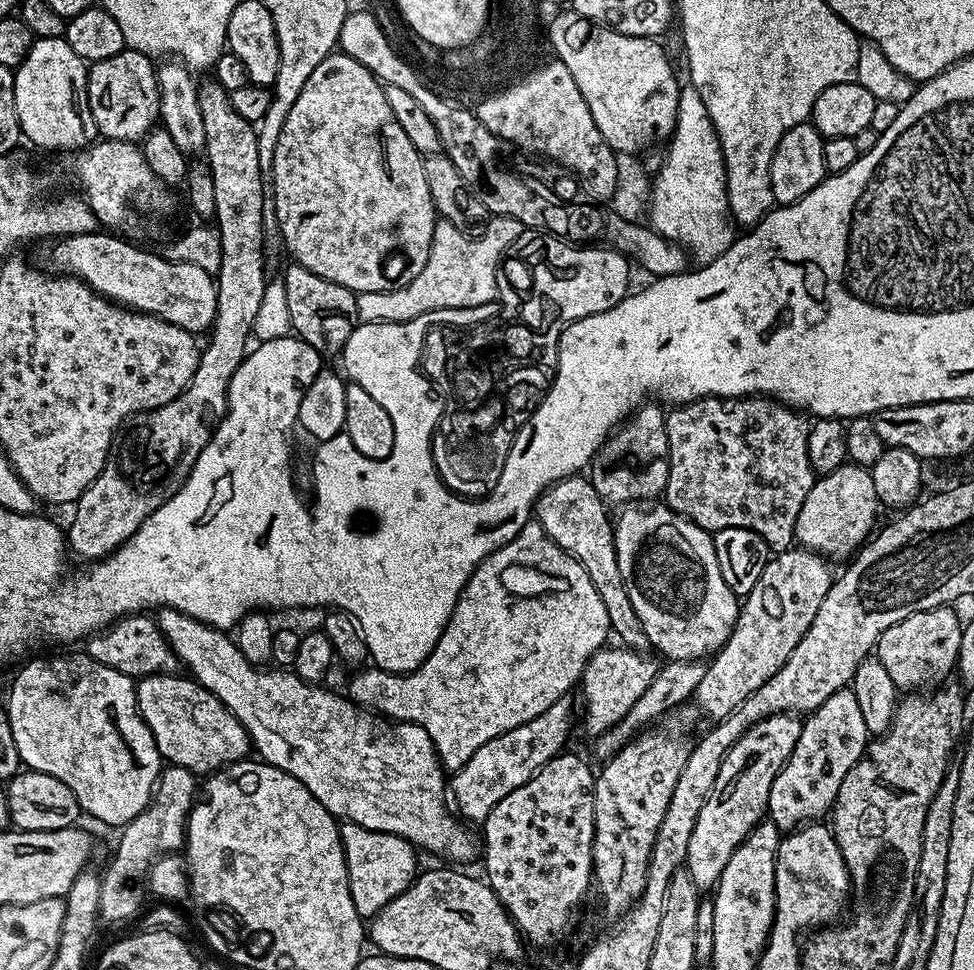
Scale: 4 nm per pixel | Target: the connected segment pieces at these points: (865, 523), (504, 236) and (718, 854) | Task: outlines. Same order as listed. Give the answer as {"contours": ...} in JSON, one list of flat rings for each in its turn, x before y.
{"contours":[[[845,462,838,470,823,473,806,494,802,510,798,510,795,543,825,558,851,557,873,535,876,508,878,501,869,469]],[[496,214,489,219,482,234,458,230,450,222,437,219,434,238,426,266,410,283,394,286,389,292,362,292,356,305,365,324,393,324,413,320,427,312,443,308,473,308,496,300,496,269,501,267,504,253,516,241,518,220,512,214]],[[779,712,777,716,767,716,759,720,750,730,746,730,734,746,722,758,722,770,714,778,714,790,706,798,706,806,694,822,694,834,690,834,690,850,686,850,684,868,690,874,694,886,701,890,715,889,730,854,754,830,754,826,765,819,770,798,770,786,790,758,800,737,802,720,799,715]]]}

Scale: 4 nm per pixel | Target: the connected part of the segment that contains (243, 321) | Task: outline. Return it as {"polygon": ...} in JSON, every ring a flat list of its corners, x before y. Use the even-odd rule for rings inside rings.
{"polygon":[[205,80,205,84,203,81,199,85,198,106,202,106,202,122,206,125,206,146,203,155,214,182,214,227,221,240,221,268,214,275,218,310,207,337,208,349,205,347,201,351,198,366,188,385,178,394,178,398,166,402,166,406,158,406,153,412,139,412,129,416,116,429,108,457,98,478,90,482,88,489,76,501,72,525,67,525,66,528,67,547,71,555,73,552,80,562,103,560,122,547,135,534,138,526,142,526,142,522,146,522,146,518,150,518,150,514,154,514,158,506,166,503,184,485,194,462,198,462,198,454,202,454,202,450,216,433,221,418,228,413,230,382,234,378,234,370,238,370,249,351,248,339,253,339,258,310,262,310,262,298,269,281,269,277,264,276,266,180,258,162,256,129,252,122,235,112,229,92,222,90,222,86,215,80]]}

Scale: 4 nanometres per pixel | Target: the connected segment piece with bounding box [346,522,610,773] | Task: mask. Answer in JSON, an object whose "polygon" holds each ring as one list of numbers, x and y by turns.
{"polygon":[[529,522,526,526,522,526,522,530,514,539,506,542,506,546,494,550,494,554,487,556,474,570,474,574,466,582,466,586,450,614,448,625,442,630,442,638,438,638,430,658,426,658,422,667,407,674,397,674,382,672,379,668,372,666,369,667,369,672,354,677,352,685,346,689,346,692,355,704,363,705,365,709,371,710,373,713,391,718,393,721,405,720,411,724,422,726,422,730,426,730,426,734,430,734,430,738,434,742,436,752,440,755,441,765,449,773,453,773,457,772,466,762,470,762,470,758,474,754,474,750,478,750,478,746,486,746,486,742,490,742,490,738,498,738,502,734,506,734,506,730,514,730,514,726,522,726,526,722,530,722,530,718,538,718,538,714,542,714,542,710,554,706,554,702,558,702,558,698,569,695,577,687,580,675,583,674,584,668,588,664,588,659,600,648,605,647,607,640,604,639,607,636,610,636,610,629,606,606,602,606,602,598,598,598,598,590,594,590,594,582,590,582,590,574,586,574,584,567,570,554,566,554,566,550,559,548,546,534,546,530,542,530,542,526,538,522]]}

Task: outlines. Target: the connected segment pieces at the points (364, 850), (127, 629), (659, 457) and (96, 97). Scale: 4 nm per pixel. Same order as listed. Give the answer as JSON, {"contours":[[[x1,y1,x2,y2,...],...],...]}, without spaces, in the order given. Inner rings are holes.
{"contours":[[[344,822,340,824,340,841,346,858,350,898,354,898,354,906,361,918,371,918,381,912,391,900,398,898,398,894,407,890,418,875,417,849,401,836]],[[133,614,115,620,107,628,88,637,87,655,102,662,102,666,110,666,133,678,175,673,181,667,180,659,168,645,168,639,160,632,159,623,150,617,148,614]],[[645,402,596,451,590,465,590,479,594,490,598,490,609,506,635,506,641,502,652,502,663,497,670,470,669,458,665,409,659,403]],[[125,47,114,58,102,58,88,69,88,101,96,131,106,140,143,141,160,120,160,94,153,57]]]}

